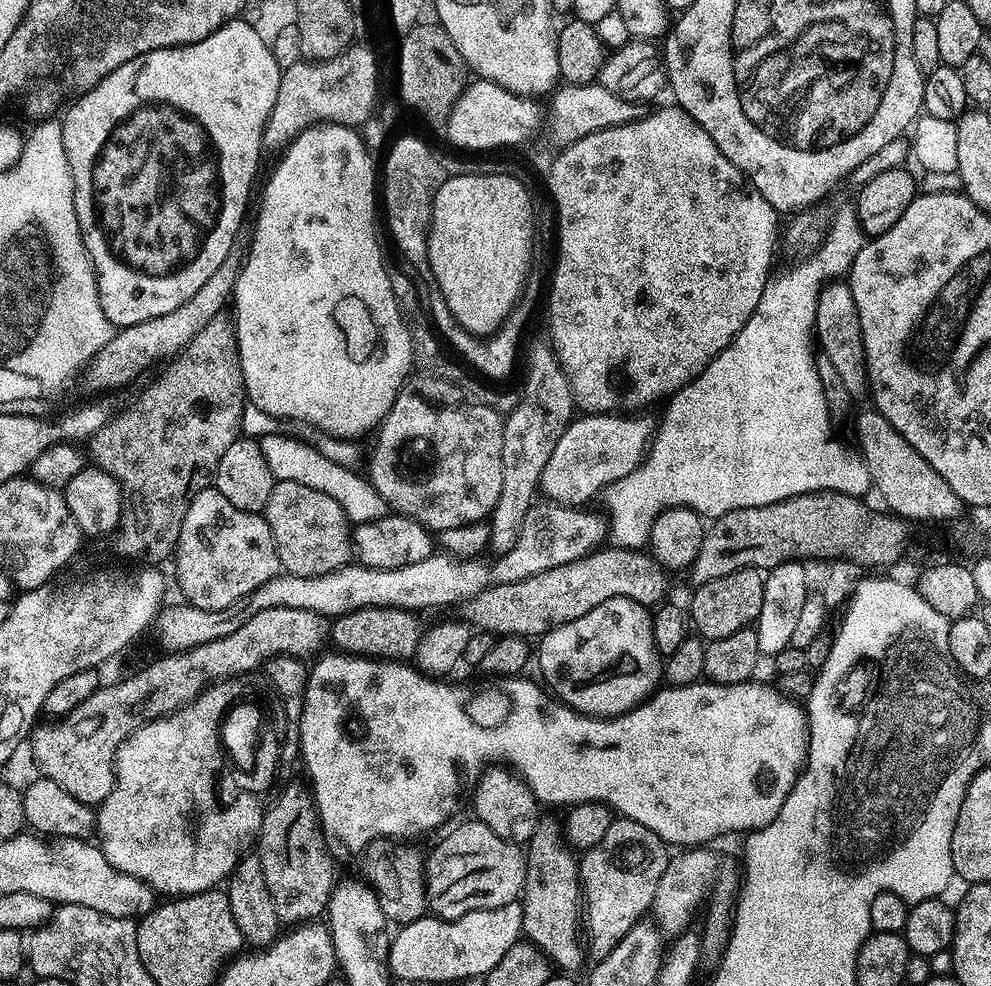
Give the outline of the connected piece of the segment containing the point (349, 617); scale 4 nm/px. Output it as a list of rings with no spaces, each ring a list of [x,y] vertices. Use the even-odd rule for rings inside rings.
[[[363,608],[335,617],[330,624],[330,640],[344,654],[359,654],[381,660],[408,662],[419,653],[425,625],[415,611],[407,608]]]

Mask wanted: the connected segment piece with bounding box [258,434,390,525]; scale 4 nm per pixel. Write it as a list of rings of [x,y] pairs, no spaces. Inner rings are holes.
[[[273,434],[273,436],[259,437],[258,443],[266,458],[266,466],[270,466],[276,480],[302,482],[302,486],[310,486],[310,490],[322,490],[330,494],[330,498],[334,498],[334,502],[342,506],[346,518],[353,525],[369,524],[389,515],[388,503],[380,497],[361,473],[359,476],[359,471],[346,466],[338,466],[338,462],[330,462],[330,458],[318,454],[318,450],[314,450],[303,440],[296,440],[293,436]]]

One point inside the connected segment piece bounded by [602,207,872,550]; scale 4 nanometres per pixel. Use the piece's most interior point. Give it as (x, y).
(753, 429)

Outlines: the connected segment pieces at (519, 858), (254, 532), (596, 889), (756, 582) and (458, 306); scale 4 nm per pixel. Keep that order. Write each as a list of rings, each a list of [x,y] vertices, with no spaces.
[[[475,818],[451,828],[426,856],[427,911],[441,920],[457,920],[474,910],[490,910],[517,900],[523,893],[526,875],[521,845],[498,838],[490,826]]]
[[[214,486],[203,488],[190,502],[190,510],[186,510],[186,518],[178,534],[175,560],[176,580],[180,583],[181,594],[184,595],[181,597],[198,610],[211,612],[224,612],[228,608],[237,607],[282,572],[278,550],[274,546],[274,534],[270,534],[270,526],[263,515],[238,510],[238,506],[233,506],[227,498],[222,498],[222,494]]]
[[[623,818],[613,819],[610,830],[606,830],[606,838],[579,857],[578,875],[586,905],[586,928],[588,924],[586,952],[593,961],[606,958],[610,950],[626,938],[626,930],[649,915],[669,859],[669,849],[654,830],[646,830],[646,826]]]
[[[743,568],[734,574],[726,574],[722,578],[714,578],[714,582],[706,582],[695,589],[692,596],[692,612],[690,608],[690,624],[696,628],[705,641],[726,638],[729,634],[738,634],[738,630],[753,627],[759,618],[762,610],[763,588],[765,573],[758,568]]]
[[[466,174],[465,176],[451,176],[440,183],[436,191],[436,197],[432,203],[432,226],[428,229],[428,267],[432,276],[436,279],[435,287],[444,295],[446,306],[450,306],[450,312],[467,332],[473,332],[478,337],[490,336],[500,329],[500,325],[510,314],[520,292],[524,289],[527,280],[528,268],[531,266],[531,252],[533,233],[533,207],[534,200],[528,193],[529,185],[518,181],[515,177],[507,177],[506,174]]]

